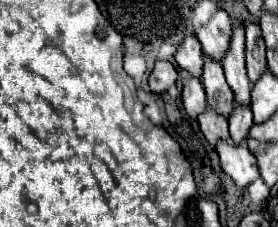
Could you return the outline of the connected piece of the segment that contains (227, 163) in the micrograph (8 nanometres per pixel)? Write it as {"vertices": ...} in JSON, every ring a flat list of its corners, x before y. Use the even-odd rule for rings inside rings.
{"vertices":[[217,140,217,154,221,158,221,168,227,176,235,180,239,188,249,186,255,178,259,178,257,160,253,160,253,154,247,148,247,140,241,144,233,144,233,140]]}

